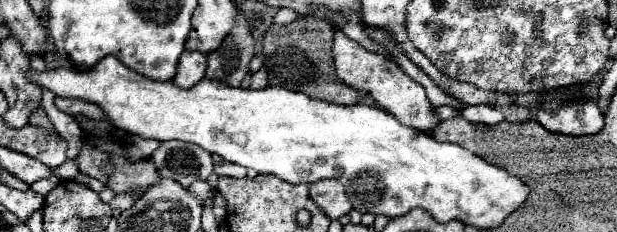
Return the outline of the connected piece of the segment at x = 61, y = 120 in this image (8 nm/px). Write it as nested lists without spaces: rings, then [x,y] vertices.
[[[44,91],[42,109],[46,111],[46,115],[52,121],[54,129],[58,129],[58,133],[62,133],[62,137],[66,139],[66,143],[68,143],[68,157],[70,159],[76,157],[80,153],[80,147],[82,147],[84,131],[76,125],[72,115],[66,115],[66,113],[62,113],[62,111],[58,111],[54,107],[54,93],[50,95],[50,91]]]

